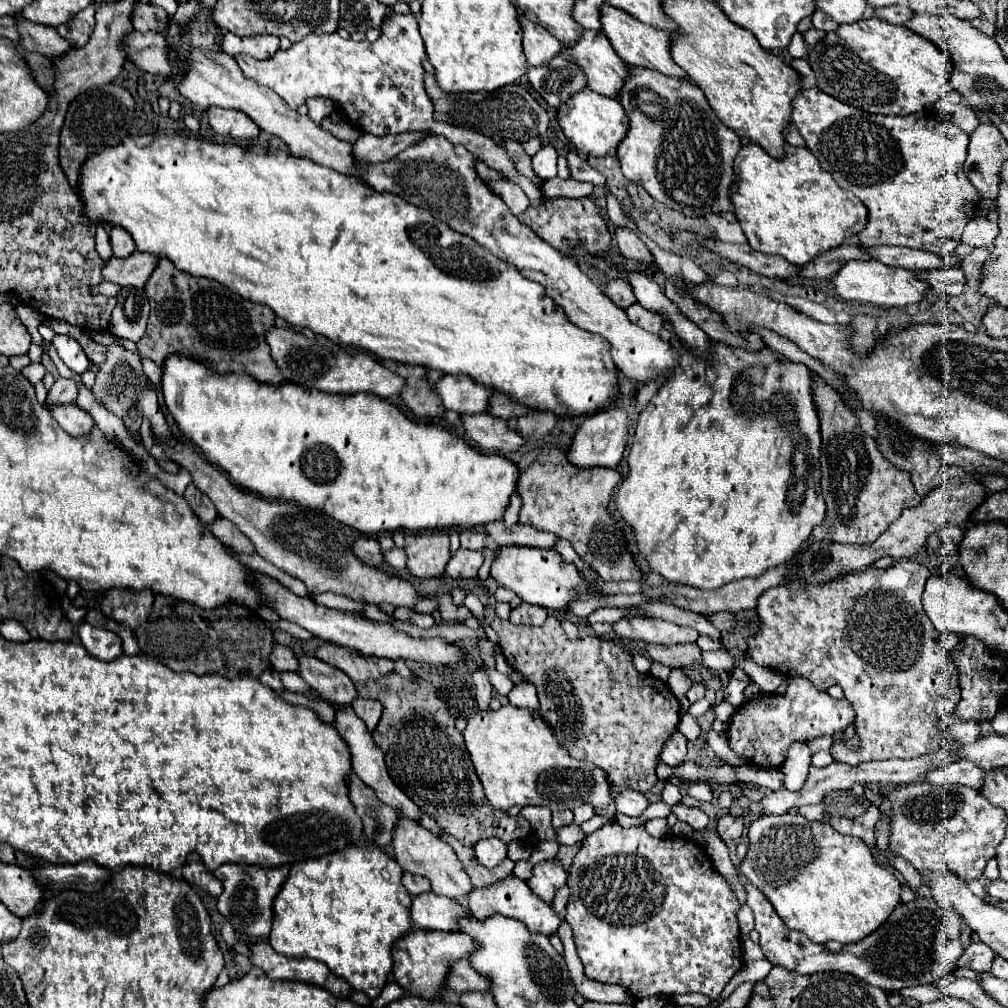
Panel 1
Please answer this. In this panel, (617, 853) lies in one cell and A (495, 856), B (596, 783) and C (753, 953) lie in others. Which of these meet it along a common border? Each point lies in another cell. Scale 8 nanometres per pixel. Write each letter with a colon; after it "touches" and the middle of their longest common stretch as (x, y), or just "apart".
A: apart
B: apart
C: touches (740, 948)

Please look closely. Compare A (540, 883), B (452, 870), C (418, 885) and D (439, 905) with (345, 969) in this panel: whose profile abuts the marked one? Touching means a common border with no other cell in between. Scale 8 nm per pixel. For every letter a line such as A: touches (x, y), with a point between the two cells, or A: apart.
A: apart
B: touches (396, 861)
C: touches (404, 886)
D: touches (409, 913)

